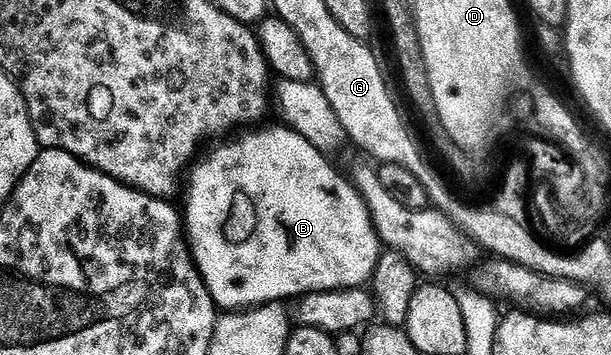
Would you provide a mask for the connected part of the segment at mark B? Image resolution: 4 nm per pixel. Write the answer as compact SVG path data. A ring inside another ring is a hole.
M288 126L282 128L268 128L265 132L258 132L238 144L220 149L209 160L204 161L192 174L192 189L188 192L188 216L186 212L186 239L192 249L192 259L196 262L196 269L200 271L212 300L220 310L238 310L273 302L288 302L291 296L303 298L311 292L334 292L344 289L361 288L369 283L374 270L380 261L382 245L380 236L372 224L372 214L360 189L351 179L348 180L340 172L332 169L327 155L313 146L302 134L293 131ZM252 196L252 212L256 221L252 224L252 233L248 236L248 199Z

